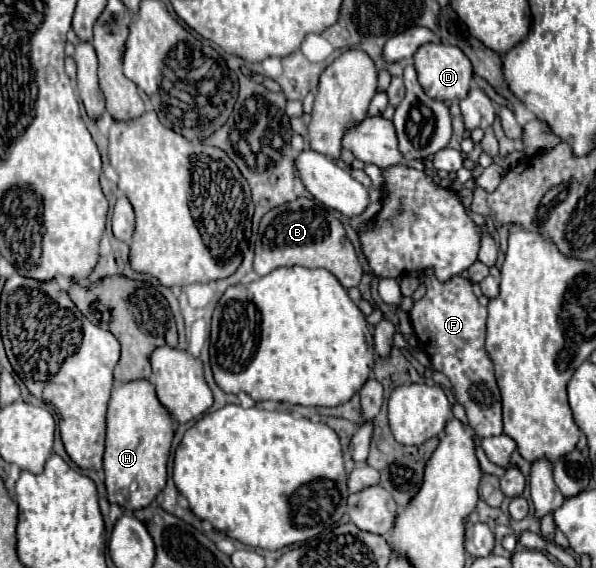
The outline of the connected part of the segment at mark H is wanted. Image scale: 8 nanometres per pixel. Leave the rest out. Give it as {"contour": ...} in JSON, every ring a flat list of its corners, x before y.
{"contour":[[145,378,115,384,106,414,105,464,103,464,109,502,117,502,125,506,129,512,149,506,153,498,165,488,171,440,173,440,173,418,169,410,159,402,155,386]]}

